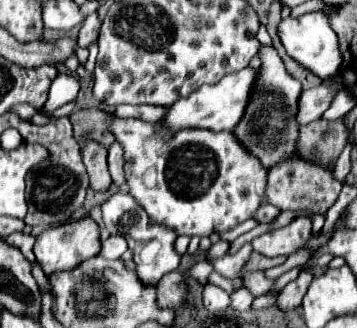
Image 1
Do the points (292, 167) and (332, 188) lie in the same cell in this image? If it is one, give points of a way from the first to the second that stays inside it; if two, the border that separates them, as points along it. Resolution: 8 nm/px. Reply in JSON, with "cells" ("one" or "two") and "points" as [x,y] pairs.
{"cells":"one","points":[[314,173]]}

